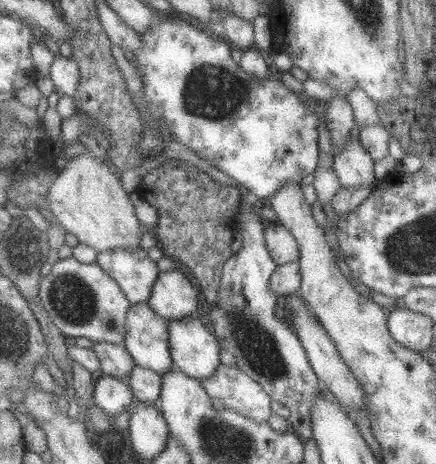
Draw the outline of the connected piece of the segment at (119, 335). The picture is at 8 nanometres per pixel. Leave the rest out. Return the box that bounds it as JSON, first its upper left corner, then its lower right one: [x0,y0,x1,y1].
[40,255,132,346]

